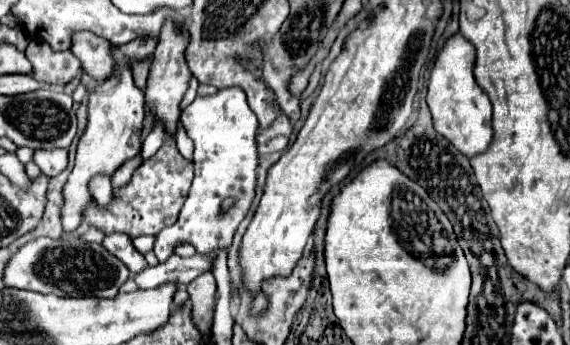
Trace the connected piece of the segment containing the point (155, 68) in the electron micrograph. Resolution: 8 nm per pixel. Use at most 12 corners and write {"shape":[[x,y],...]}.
{"shape":[[168,18],[150,68],[146,104],[168,134],[192,78],[188,24]]}

